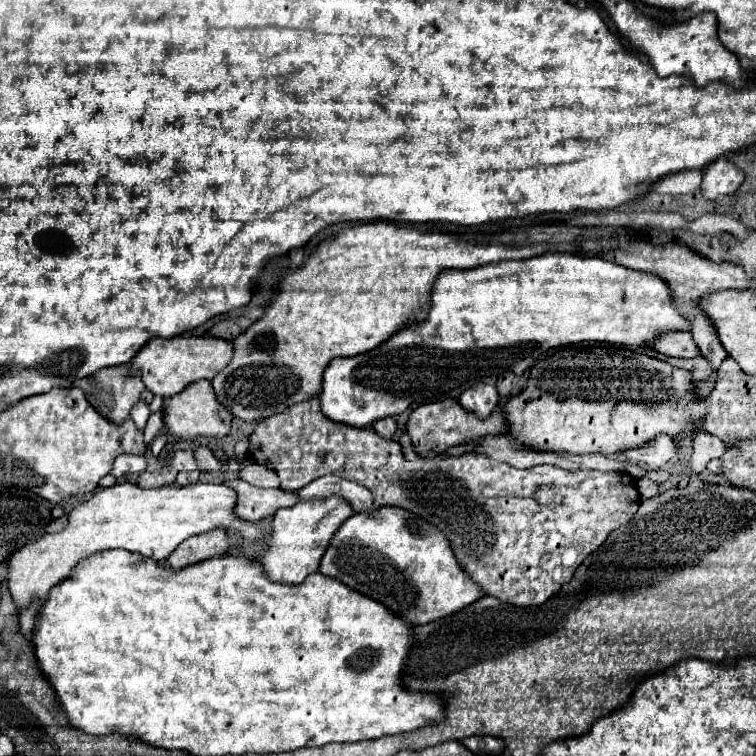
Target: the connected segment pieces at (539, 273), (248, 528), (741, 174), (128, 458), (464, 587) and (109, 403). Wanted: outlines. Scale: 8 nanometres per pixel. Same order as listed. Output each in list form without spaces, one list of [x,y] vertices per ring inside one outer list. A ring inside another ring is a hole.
[[[545,253],[525,261],[499,261],[467,271],[451,269],[435,281],[425,323],[401,329],[369,353],[331,361],[325,369],[323,391],[319,395],[321,411],[335,423],[369,427],[383,417],[401,415],[413,403],[447,399],[453,389],[471,385],[483,377],[505,371],[523,375],[541,353],[553,347],[591,341],[639,347],[661,331],[689,331],[689,321],[673,307],[665,281],[653,273],[631,271],[601,257]]]
[[[121,481],[121,483],[115,483],[113,487],[99,489],[87,503],[77,505],[69,513],[69,523],[67,523],[65,529],[61,529],[59,533],[43,535],[35,541],[35,545],[27,545],[27,549],[19,549],[19,553],[11,555],[11,559],[9,559],[9,591],[11,591],[11,595],[13,595],[19,609],[25,609],[31,603],[33,595],[37,595],[41,603],[45,603],[49,589],[53,585],[57,585],[59,581],[63,581],[65,577],[69,577],[71,569],[81,559],[87,559],[89,555],[105,551],[105,549],[123,547],[123,549],[133,551],[133,553],[141,553],[143,557],[149,557],[153,561],[163,561],[187,537],[199,535],[199,533],[205,533],[205,531],[211,531],[211,529],[217,529],[217,527],[219,529],[233,529],[241,537],[245,537],[247,541],[263,541],[265,535],[267,535],[265,525],[241,519],[235,513],[235,505],[237,505],[237,491],[227,487],[227,485],[195,483],[195,485],[185,485],[185,487],[163,485],[163,487],[143,489],[137,483]]]
[[[721,157],[707,167],[707,173],[703,173],[701,193],[705,199],[715,201],[717,197],[723,195],[735,195],[735,191],[743,185],[743,181],[745,181],[745,171],[741,171],[729,159]]]
[[[119,455],[115,459],[113,477],[123,477],[123,475],[133,475],[133,473],[141,473],[147,467],[147,459],[143,455]]]
[[[379,507],[373,513],[349,517],[331,539],[319,571],[383,603],[411,625],[447,617],[485,595],[455,561],[447,537],[433,523],[399,507]]]
[[[117,365],[99,369],[91,377],[75,383],[85,391],[87,401],[115,425],[129,417],[131,407],[139,401],[145,389],[139,373],[131,373],[131,365]]]

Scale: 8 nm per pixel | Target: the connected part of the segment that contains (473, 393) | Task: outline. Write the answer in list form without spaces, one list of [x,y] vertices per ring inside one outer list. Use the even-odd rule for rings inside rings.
[[[477,383],[477,385],[471,385],[467,391],[461,393],[459,403],[467,411],[475,413],[477,417],[489,417],[499,405],[499,395],[497,395],[495,385]]]

